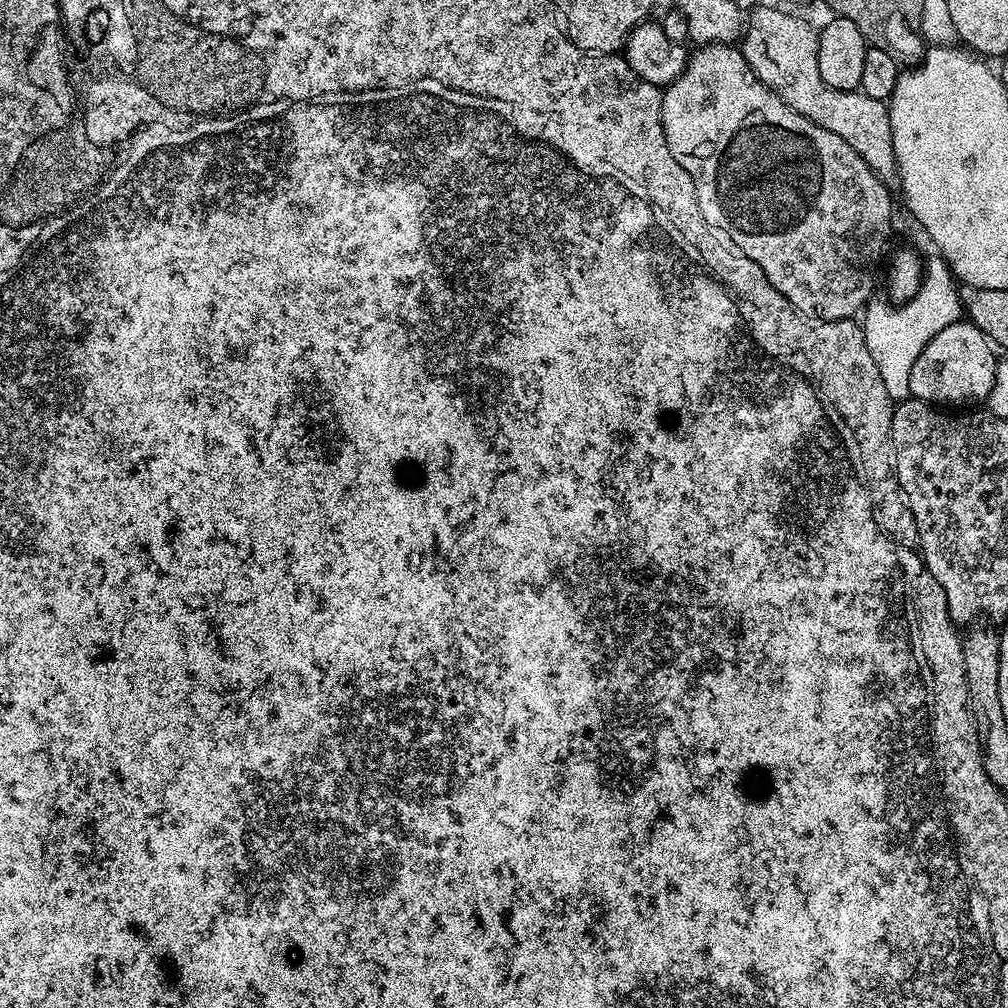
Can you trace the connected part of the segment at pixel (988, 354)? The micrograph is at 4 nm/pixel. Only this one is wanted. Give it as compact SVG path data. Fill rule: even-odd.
M957 322L946 326L946 330L941 330L938 334L934 335L934 338L930 339L928 345L922 350L922 354L918 355L917 360L914 362L913 369L910 373L909 390L911 395L918 400L923 400L925 403L933 406L946 406L942 404L974 404L970 406L976 406L979 402L987 401L990 390L994 386L994 374L996 373L996 361L998 359L997 353L994 351L993 345L990 343L988 337L982 334L982 330L975 328L971 322Z

